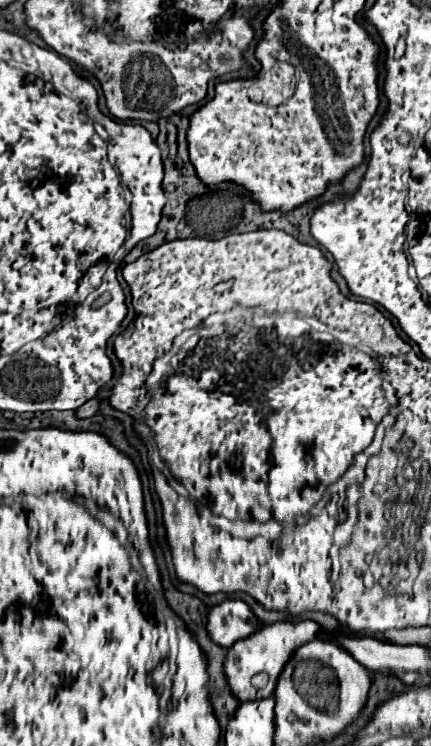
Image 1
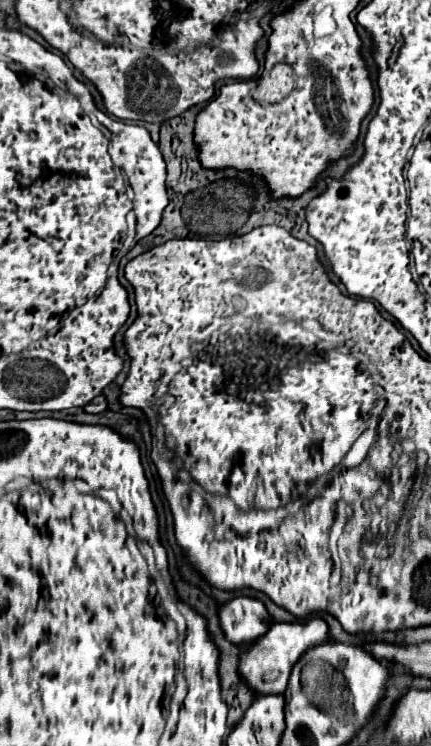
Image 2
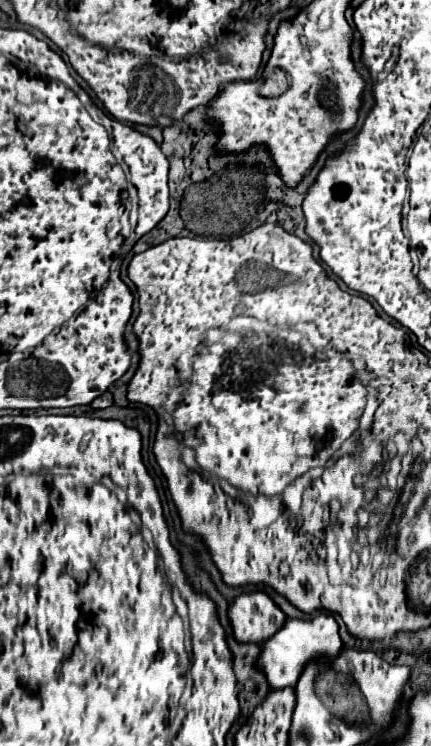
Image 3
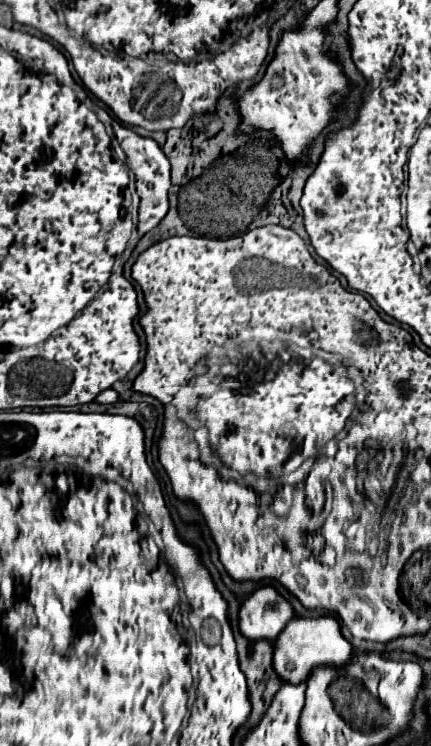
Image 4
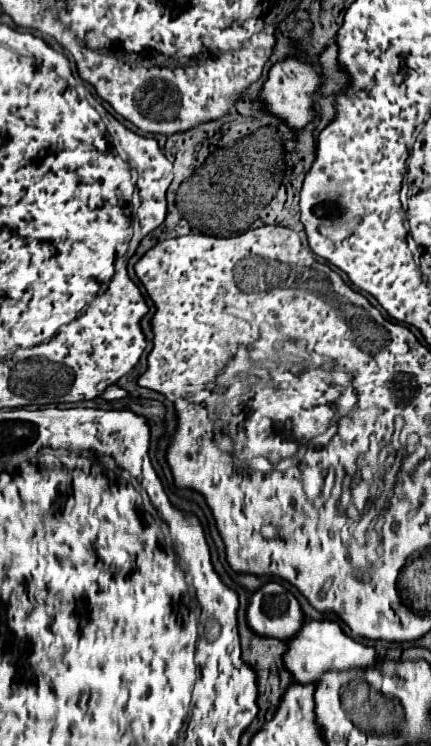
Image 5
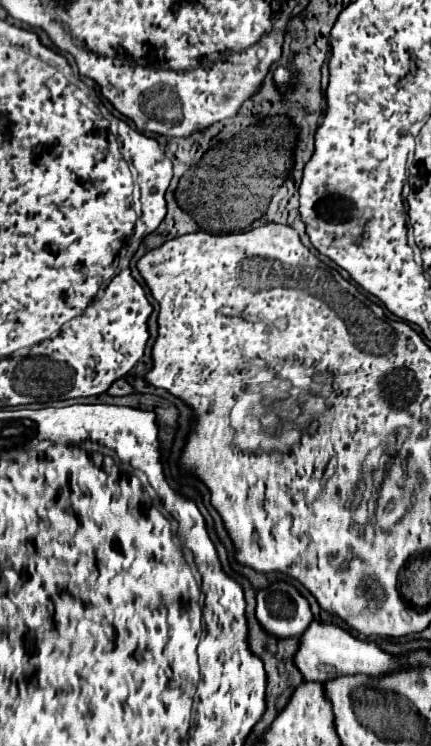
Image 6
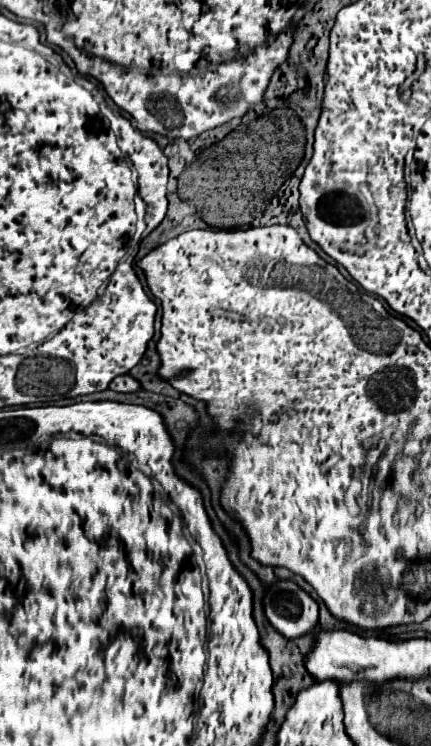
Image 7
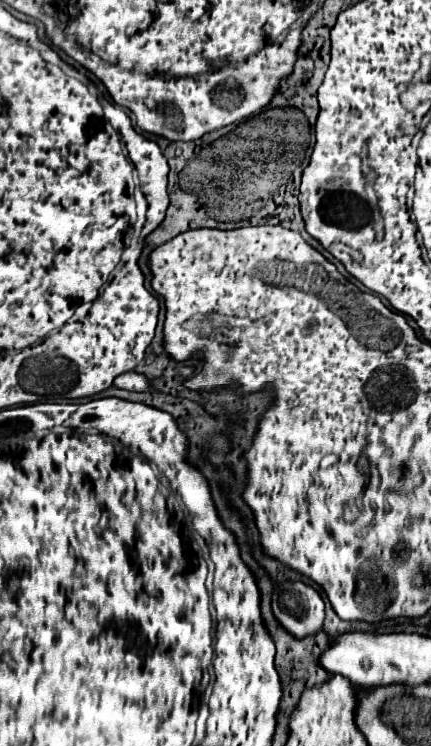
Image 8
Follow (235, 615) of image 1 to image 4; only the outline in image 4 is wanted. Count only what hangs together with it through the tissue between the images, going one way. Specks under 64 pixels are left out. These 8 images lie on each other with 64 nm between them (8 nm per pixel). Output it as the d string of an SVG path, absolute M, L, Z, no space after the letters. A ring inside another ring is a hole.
M272 588L254 590L240 606L238 628L248 640L276 640L284 626L294 618L290 604Z

